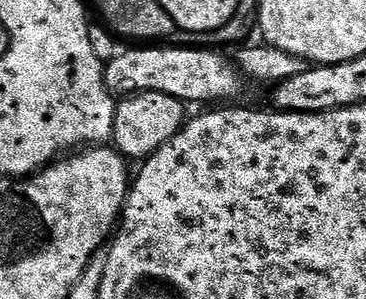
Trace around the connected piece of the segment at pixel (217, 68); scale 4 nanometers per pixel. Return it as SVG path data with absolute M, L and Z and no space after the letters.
M135 48L139 50L124 49L118 56L109 63L106 63L103 79L107 85L107 90L113 96L126 96L129 94L140 94L141 92L165 92L165 96L177 96L185 104L191 102L215 102L211 104L219 104L222 98L235 98L239 94L239 89L242 88L244 79L241 77L240 71L237 69L234 61L230 57L227 58L223 54L214 54L211 50L155 50L159 48Z

